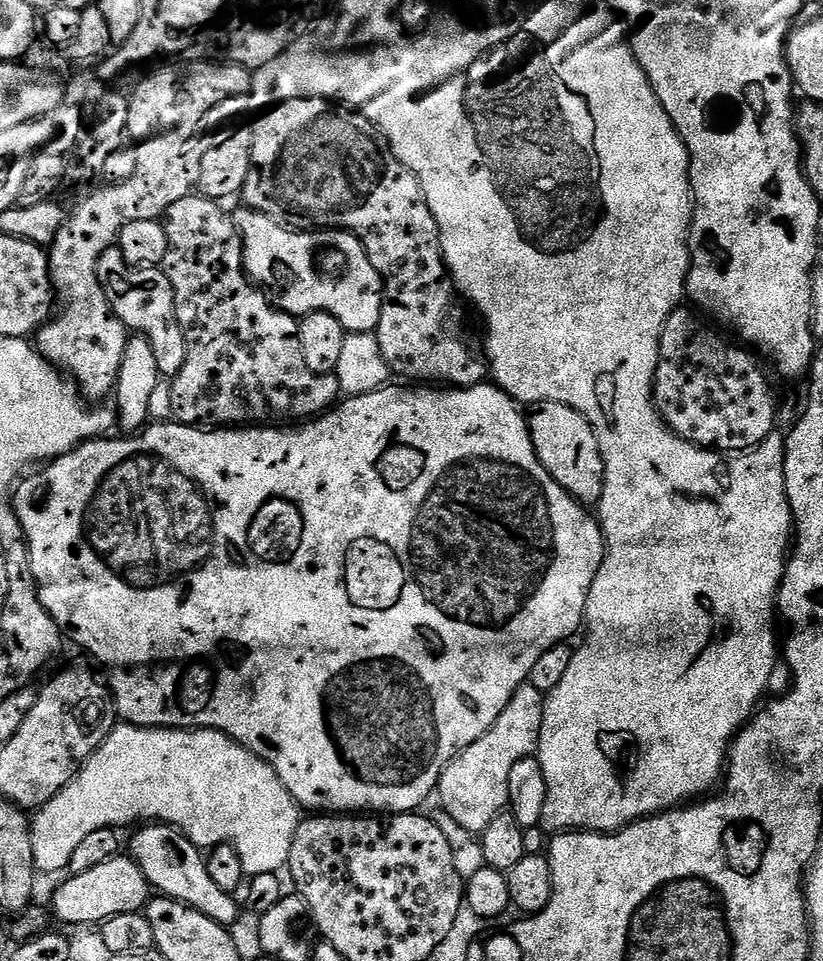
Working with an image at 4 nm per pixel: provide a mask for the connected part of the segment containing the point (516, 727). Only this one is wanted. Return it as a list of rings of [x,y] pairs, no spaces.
[[[523,684],[514,698],[510,698],[506,710],[498,714],[498,722],[494,722],[494,726],[490,726],[490,730],[486,730],[486,734],[474,742],[474,746],[466,746],[466,750],[458,753],[440,776],[439,807],[450,814],[450,818],[454,818],[454,822],[458,822],[465,833],[484,832],[486,826],[494,822],[496,815],[507,809],[513,766],[539,749],[544,698],[545,693],[534,690],[532,684]]]

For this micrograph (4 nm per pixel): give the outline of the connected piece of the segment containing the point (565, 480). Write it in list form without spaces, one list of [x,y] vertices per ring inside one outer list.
[[[542,402],[527,413],[532,445],[546,470],[568,493],[585,506],[599,505],[604,493],[604,463],[592,423],[562,402]]]

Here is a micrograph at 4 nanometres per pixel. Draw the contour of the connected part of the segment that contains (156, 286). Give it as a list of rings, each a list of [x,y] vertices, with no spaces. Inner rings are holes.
[[[114,247],[98,258],[98,282],[102,282],[102,290],[106,290],[106,298],[114,314],[129,333],[145,336],[150,342],[150,350],[154,350],[161,377],[177,376],[186,362],[186,338],[178,322],[170,278],[166,278],[159,267],[132,267],[120,253],[119,247]]]

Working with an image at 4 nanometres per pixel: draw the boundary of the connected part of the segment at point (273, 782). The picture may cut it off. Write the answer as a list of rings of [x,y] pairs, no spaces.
[[[120,722],[113,728],[112,733],[104,739],[100,749],[84,764],[78,775],[57,796],[50,798],[50,802],[43,804],[35,813],[32,820],[32,841],[34,842],[37,873],[60,871],[63,873],[68,867],[70,858],[74,858],[74,850],[89,834],[94,834],[94,830],[106,830],[107,828],[123,830],[127,824],[137,823],[136,825],[139,825],[141,822],[159,822],[178,829],[185,838],[194,842],[201,850],[211,850],[220,847],[221,844],[229,844],[238,854],[238,858],[242,858],[245,877],[251,878],[258,874],[279,873],[279,868],[281,871],[287,865],[290,846],[294,842],[294,834],[298,830],[301,819],[302,812],[296,799],[289,794],[286,786],[282,786],[278,774],[268,765],[268,761],[243,748],[238,741],[230,739],[225,732],[216,732],[213,728],[193,728],[191,730],[186,728],[140,728],[136,724]]]

